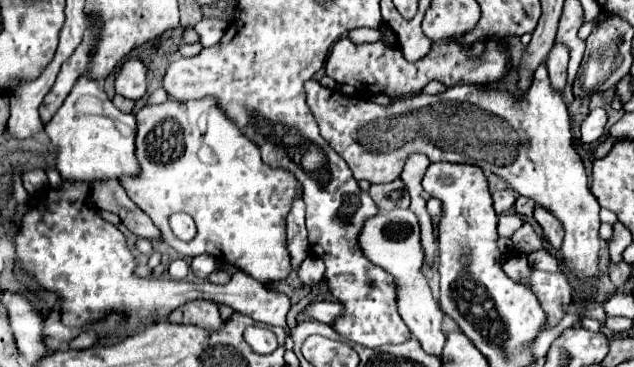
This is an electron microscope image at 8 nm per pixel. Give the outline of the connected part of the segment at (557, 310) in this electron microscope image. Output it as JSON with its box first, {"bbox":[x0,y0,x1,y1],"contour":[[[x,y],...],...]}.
{"bbox":[526,269,572,329],"contour":[[[532,269],[526,283],[546,313],[544,329],[556,327],[562,321],[564,307],[572,303],[572,285],[568,277],[564,273],[546,273]]]}

